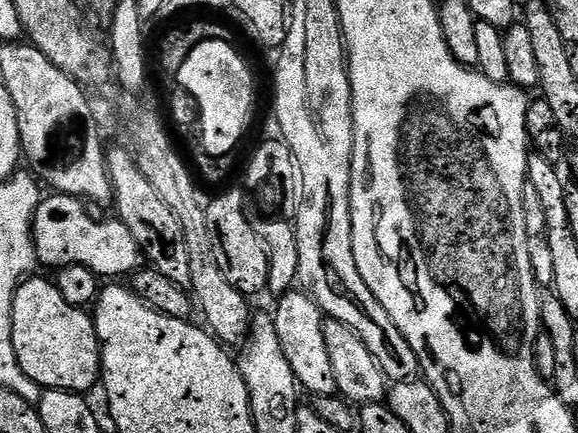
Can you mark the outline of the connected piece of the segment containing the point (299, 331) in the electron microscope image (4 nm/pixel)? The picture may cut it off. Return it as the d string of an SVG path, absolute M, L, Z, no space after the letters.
M291 291L277 298L275 305L278 306L272 309L272 316L276 333L280 335L284 357L288 359L288 367L292 367L299 386L314 397L337 394L336 371L332 371L332 358L324 344L324 314L317 301L305 291Z

